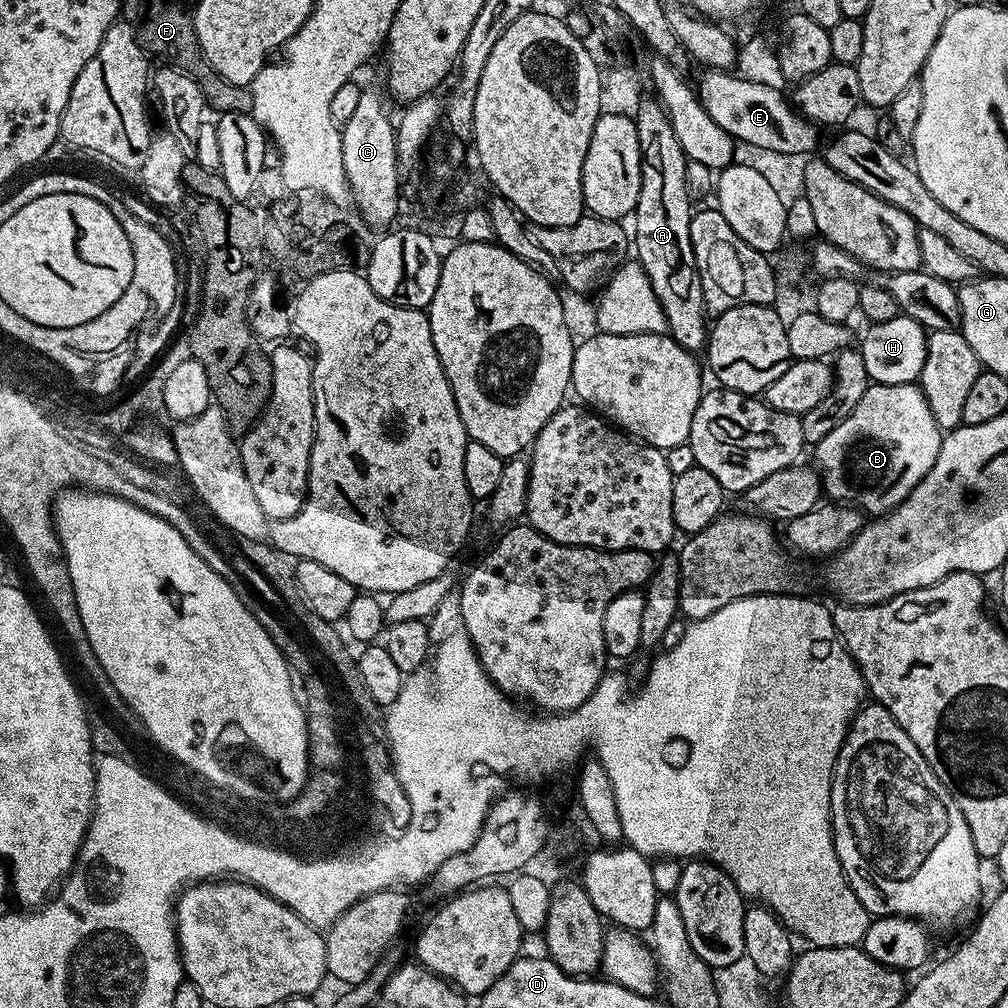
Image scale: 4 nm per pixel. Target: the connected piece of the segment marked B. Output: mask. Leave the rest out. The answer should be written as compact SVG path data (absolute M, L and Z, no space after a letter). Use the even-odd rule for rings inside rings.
M869 383L866 394L862 394L862 399L858 402L858 406L854 406L854 410L850 410L850 414L846 414L846 418L842 418L842 422L838 422L838 426L834 426L834 430L830 430L830 434L826 434L826 438L822 438L822 442L818 442L814 446L814 452L816 452L816 461L814 461L814 464L820 474L823 495L827 497L829 501L846 504L853 508L859 508L861 512L872 518L883 516L885 512L893 512L893 510L914 490L914 486L918 486L918 482L928 473L930 466L934 466L934 462L938 458L941 439L942 430L938 426L938 422L934 422L934 414L930 414L930 406L922 394L919 383Z

